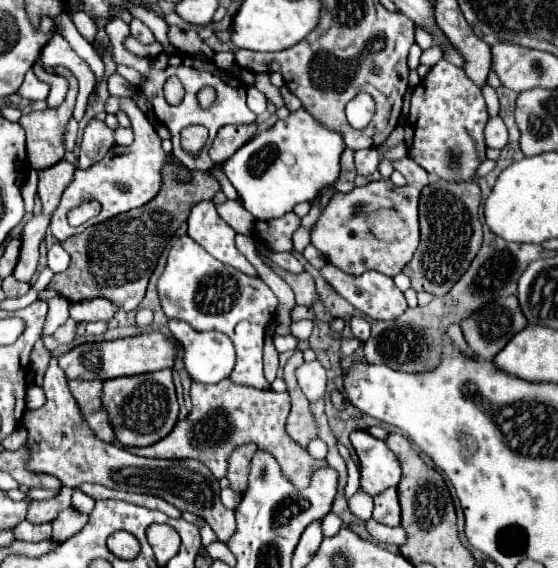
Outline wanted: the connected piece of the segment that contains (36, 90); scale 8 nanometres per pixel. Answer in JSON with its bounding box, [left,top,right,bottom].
[17,69,49,101]

